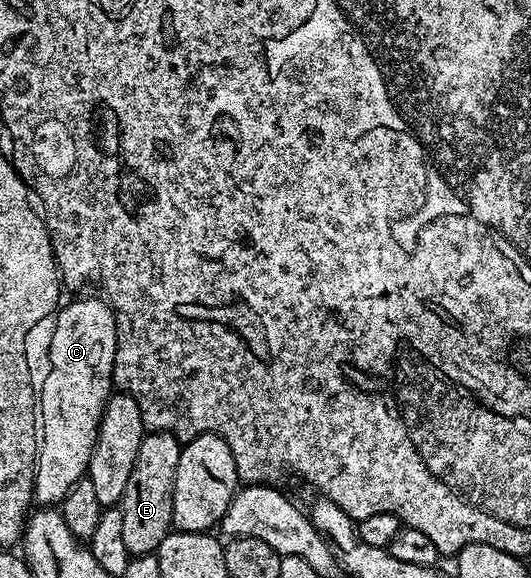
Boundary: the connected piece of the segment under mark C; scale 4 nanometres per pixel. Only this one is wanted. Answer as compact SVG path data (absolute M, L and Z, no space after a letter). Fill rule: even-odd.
M104 298L73 299L52 320L53 336L49 339L49 372L39 383L39 442L34 475L34 500L43 507L55 507L63 502L74 485L86 476L97 434L110 395L114 394L113 366L117 352L117 316Z

